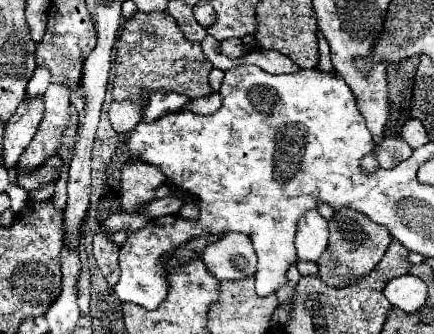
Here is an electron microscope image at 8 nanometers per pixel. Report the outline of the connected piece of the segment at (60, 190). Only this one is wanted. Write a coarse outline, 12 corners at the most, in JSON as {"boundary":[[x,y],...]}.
{"boundary":[[63,162],[53,204],[61,210],[67,200],[69,164]]}

